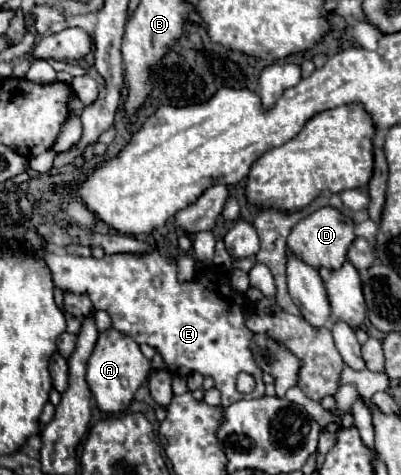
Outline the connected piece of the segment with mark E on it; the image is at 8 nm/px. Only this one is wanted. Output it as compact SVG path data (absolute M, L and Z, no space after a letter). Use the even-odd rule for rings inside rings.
M160 245L148 255L104 255L102 259L56 255L44 247L38 247L36 255L50 267L56 287L88 295L96 311L110 315L112 329L132 337L136 343L156 347L172 375L186 377L198 371L212 377L214 387L222 393L222 407L242 397L256 399L264 395L262 371L248 349L252 331L244 325L246 301L242 293L232 291L226 277L204 271L204 275L196 275L188 283L178 283L176 257L168 245ZM242 371L254 377L254 393L238 393L236 375Z

